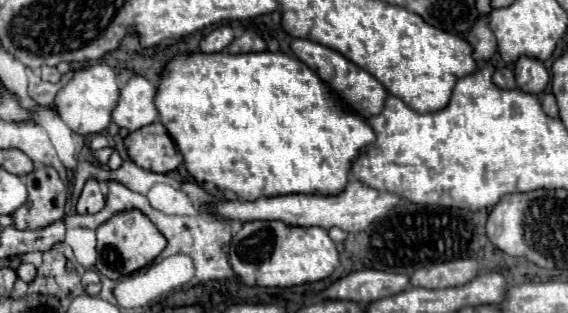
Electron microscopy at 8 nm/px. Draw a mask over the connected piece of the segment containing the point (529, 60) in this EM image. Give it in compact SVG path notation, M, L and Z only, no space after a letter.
M520 57L516 61L516 67L514 67L514 73L516 73L516 83L518 83L518 89L522 91L532 91L532 93L542 93L548 85L548 71L546 67L542 65L542 61L534 59L534 57Z

